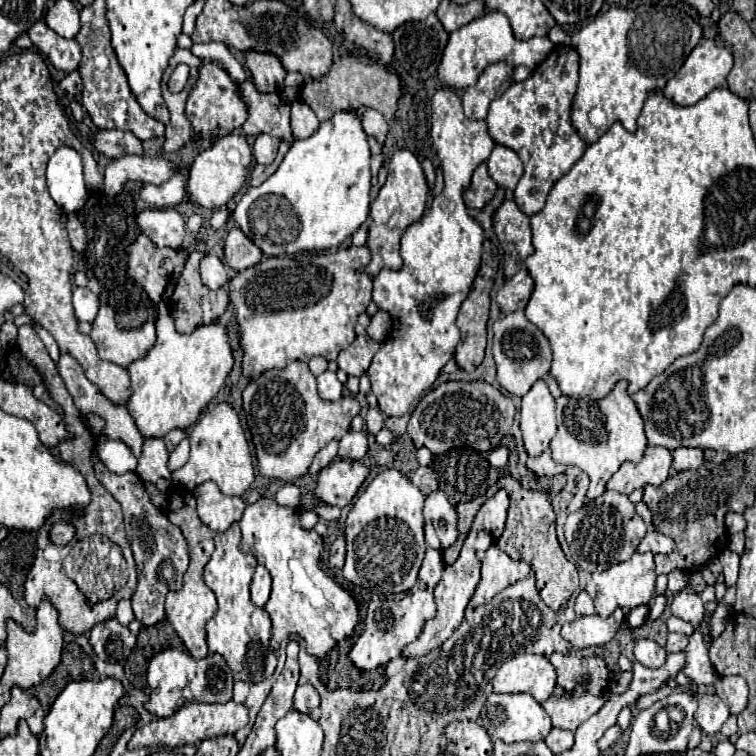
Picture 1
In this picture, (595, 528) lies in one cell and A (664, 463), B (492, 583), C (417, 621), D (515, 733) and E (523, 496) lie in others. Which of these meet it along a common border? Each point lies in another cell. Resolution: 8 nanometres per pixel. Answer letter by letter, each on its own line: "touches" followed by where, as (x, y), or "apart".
A: touches (617, 492)
B: apart
C: apart
D: apart
E: touches (574, 564)

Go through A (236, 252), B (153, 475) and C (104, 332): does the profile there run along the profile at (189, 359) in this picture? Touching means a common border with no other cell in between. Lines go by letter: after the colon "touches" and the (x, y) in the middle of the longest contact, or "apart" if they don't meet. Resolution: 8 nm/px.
A: apart
B: touches (154, 437)
C: touches (149, 347)

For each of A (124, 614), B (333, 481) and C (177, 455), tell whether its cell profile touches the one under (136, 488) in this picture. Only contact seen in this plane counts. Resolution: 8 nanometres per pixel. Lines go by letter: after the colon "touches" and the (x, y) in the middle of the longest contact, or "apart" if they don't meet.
A: touches (133, 610)
B: apart
C: apart

